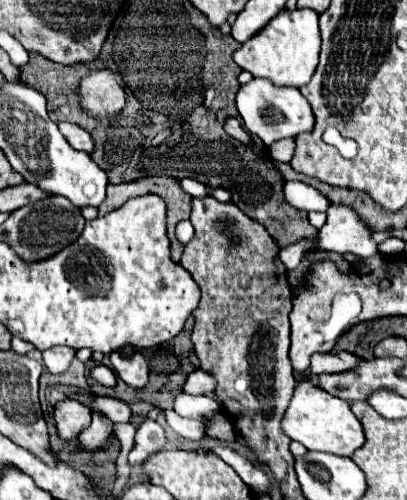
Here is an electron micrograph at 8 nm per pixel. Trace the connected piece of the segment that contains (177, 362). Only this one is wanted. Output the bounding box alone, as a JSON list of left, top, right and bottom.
[130,316,200,410]

